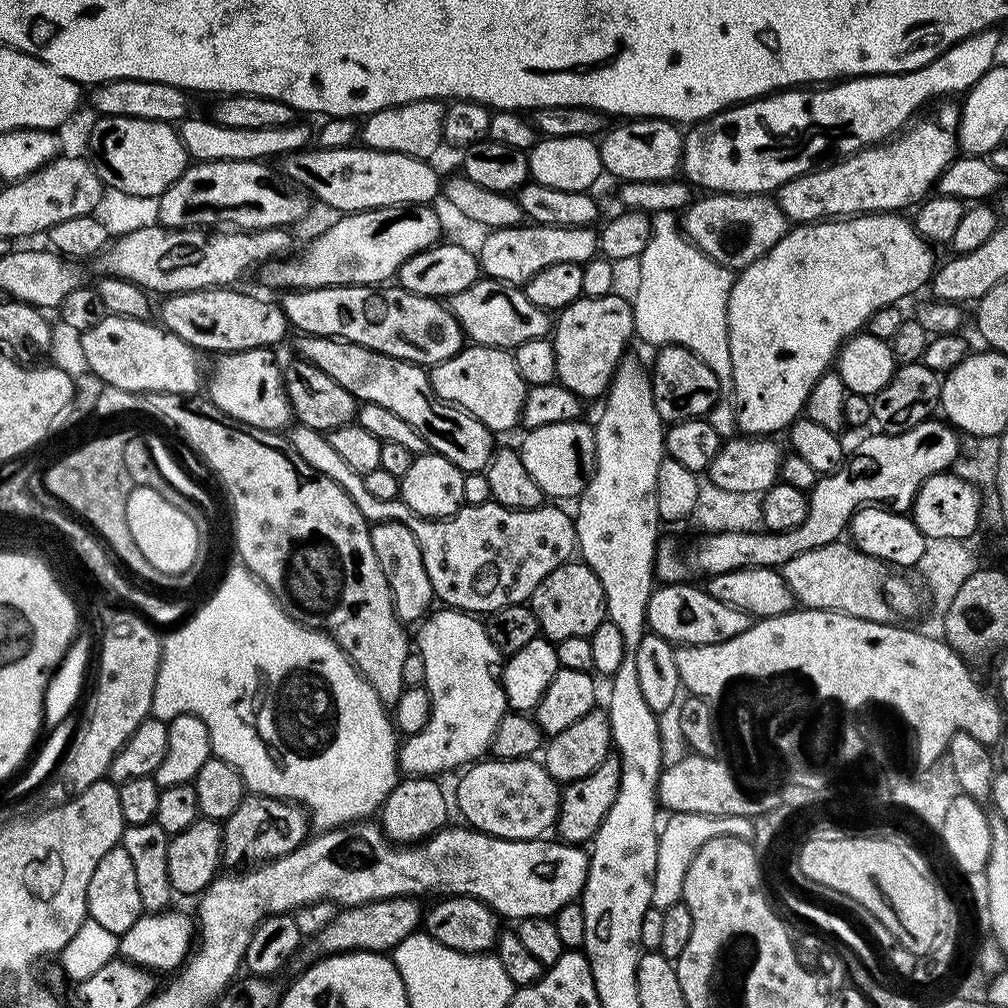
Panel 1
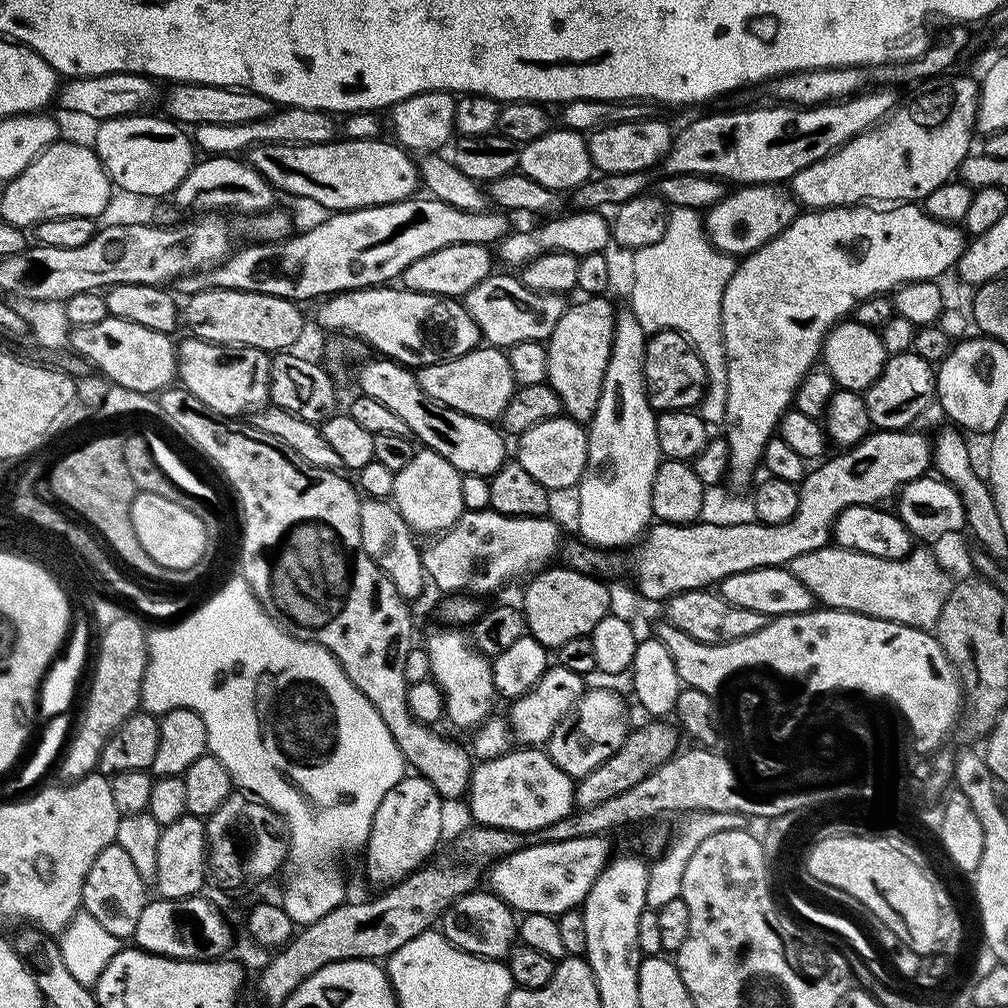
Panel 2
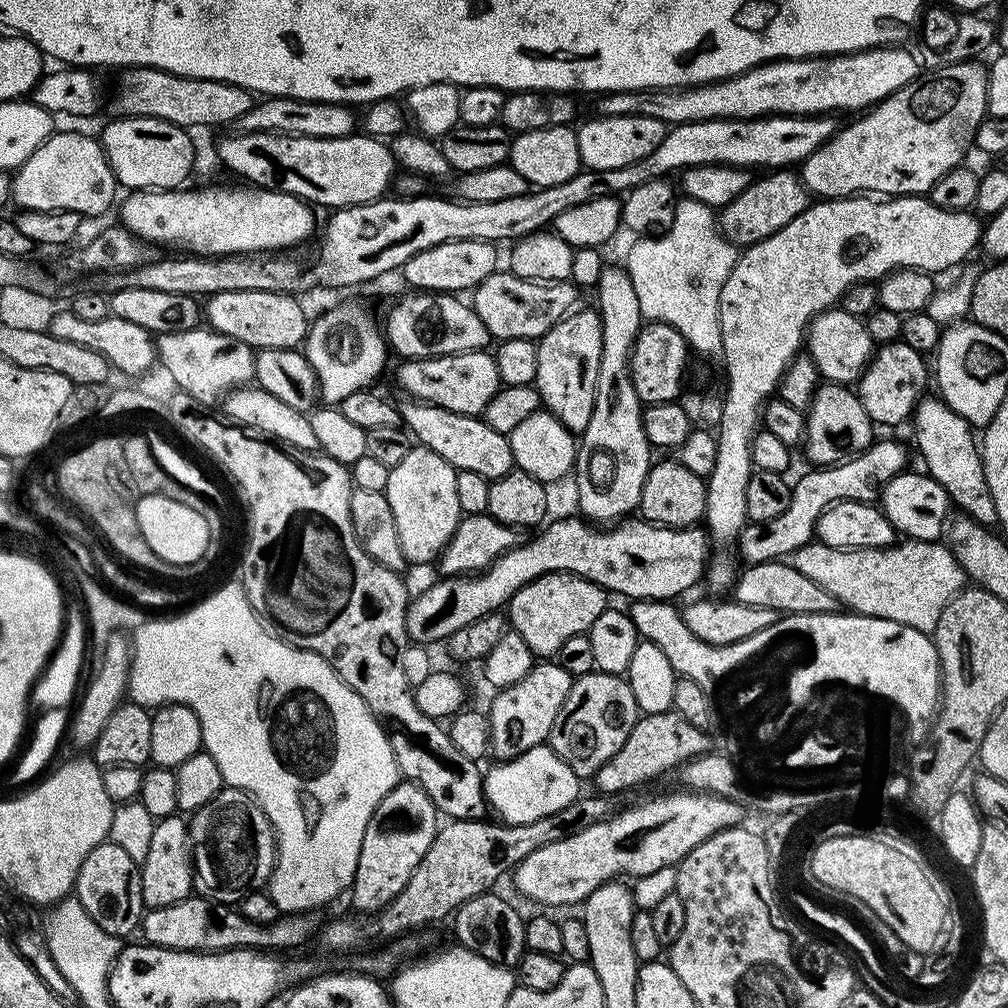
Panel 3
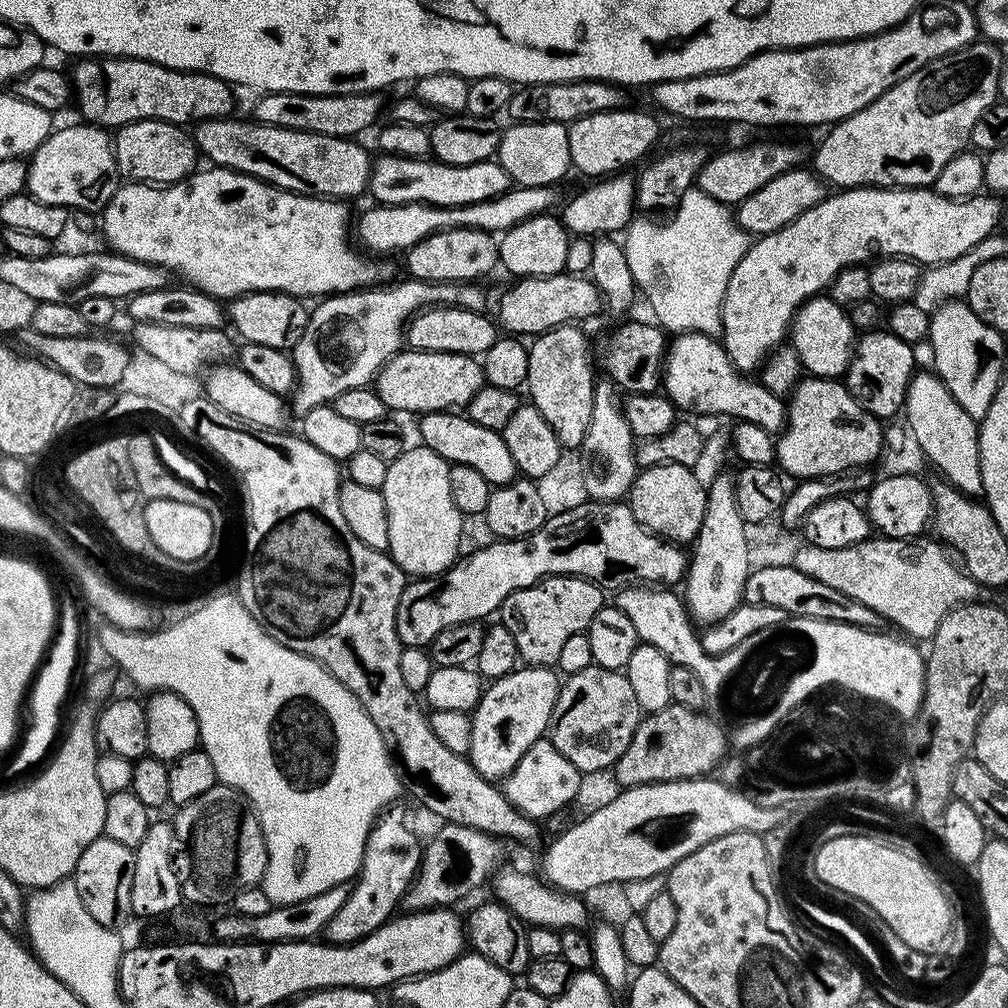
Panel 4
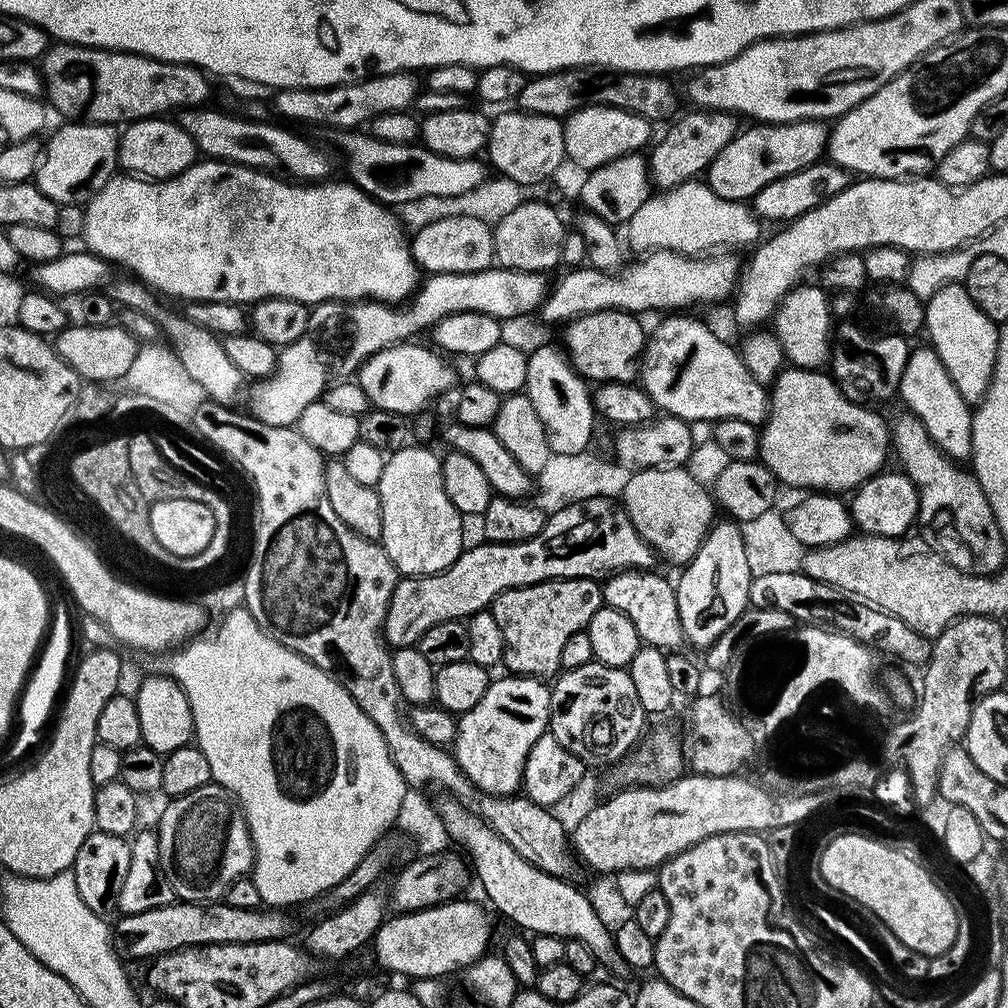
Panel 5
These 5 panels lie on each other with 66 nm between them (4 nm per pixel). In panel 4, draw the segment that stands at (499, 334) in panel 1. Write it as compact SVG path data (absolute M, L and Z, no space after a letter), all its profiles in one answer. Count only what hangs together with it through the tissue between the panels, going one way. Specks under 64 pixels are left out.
M559 272L553 276L520 278L500 296L500 305L494 311L499 327L505 333L520 338L535 338L563 324L584 322L602 312L602 297L595 282L587 275L575 276L569 272Z

